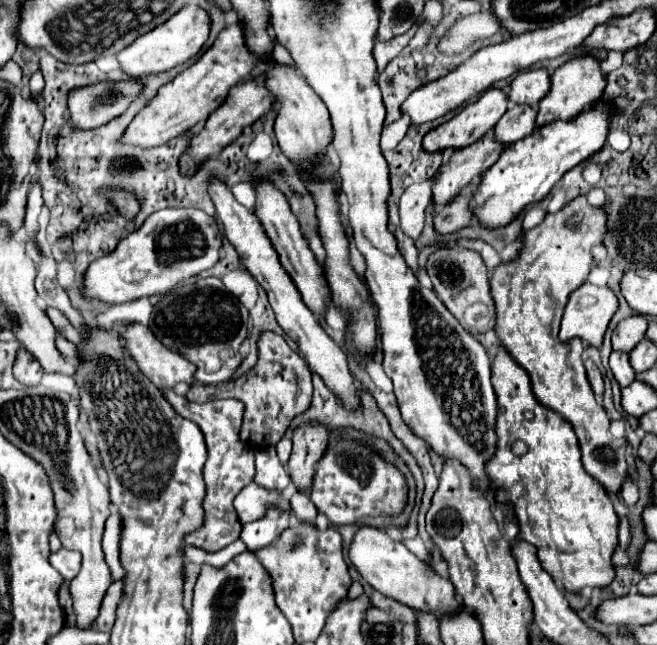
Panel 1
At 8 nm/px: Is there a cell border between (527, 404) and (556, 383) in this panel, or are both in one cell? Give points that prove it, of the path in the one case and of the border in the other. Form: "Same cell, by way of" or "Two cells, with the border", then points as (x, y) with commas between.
Two cells, with the border (500, 345), (504, 346), (512, 355), (512, 358), (530, 375), (531, 387), (536, 400), (540, 404), (555, 410), (573, 424), (581, 450), (582, 463)

